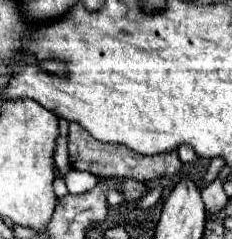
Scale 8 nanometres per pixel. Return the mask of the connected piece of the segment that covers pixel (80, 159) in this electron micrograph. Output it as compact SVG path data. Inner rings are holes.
M70 122L70 128L68 128L68 152L70 152L70 162L72 162L72 166L76 166L76 170L86 170L94 176L118 176L118 178L134 178L140 182L148 182L148 180L156 180L160 176L172 176L182 170L182 162L180 162L176 150L166 152L166 154L156 154L152 158L142 156L120 144L98 142L82 126L74 126L74 122Z

